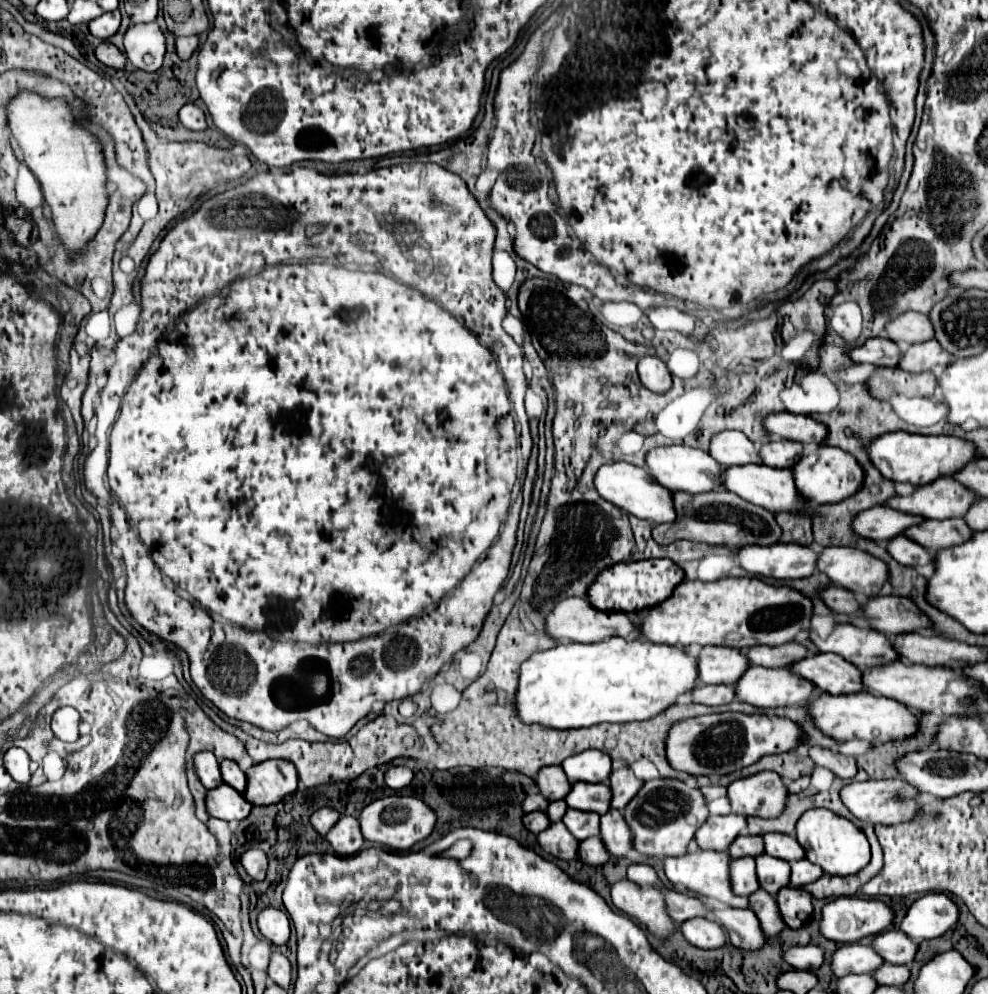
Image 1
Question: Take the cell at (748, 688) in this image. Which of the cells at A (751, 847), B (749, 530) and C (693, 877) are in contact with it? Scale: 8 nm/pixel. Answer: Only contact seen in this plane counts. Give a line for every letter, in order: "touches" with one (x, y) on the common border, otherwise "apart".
A: apart
B: apart
C: apart

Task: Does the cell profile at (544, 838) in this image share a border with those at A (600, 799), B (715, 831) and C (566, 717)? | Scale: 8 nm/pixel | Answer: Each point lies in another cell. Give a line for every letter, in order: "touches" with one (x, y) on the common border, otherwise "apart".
A: apart
B: apart
C: apart

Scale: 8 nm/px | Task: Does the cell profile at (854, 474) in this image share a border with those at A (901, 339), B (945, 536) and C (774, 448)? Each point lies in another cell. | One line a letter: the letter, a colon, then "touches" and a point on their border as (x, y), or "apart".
A: apart
B: apart
C: touches (795, 462)

